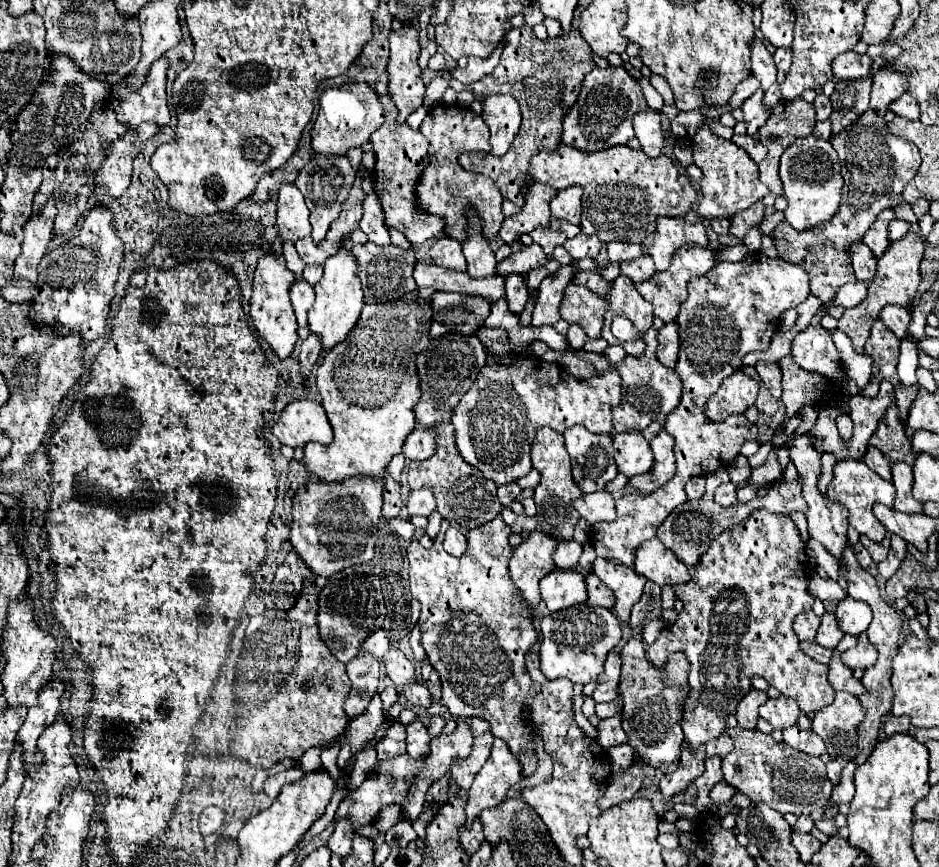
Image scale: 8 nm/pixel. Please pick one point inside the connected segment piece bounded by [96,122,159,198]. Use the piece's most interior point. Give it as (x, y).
(115, 174)

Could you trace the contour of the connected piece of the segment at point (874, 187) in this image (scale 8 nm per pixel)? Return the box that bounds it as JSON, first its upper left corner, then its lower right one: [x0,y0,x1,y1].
[774,68,920,304]

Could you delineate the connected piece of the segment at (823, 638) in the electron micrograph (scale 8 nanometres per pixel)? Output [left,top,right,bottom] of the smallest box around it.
[816,612,844,650]

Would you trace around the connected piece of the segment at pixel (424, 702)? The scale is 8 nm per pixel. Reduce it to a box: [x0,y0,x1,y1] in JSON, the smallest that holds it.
[404,682,430,708]

